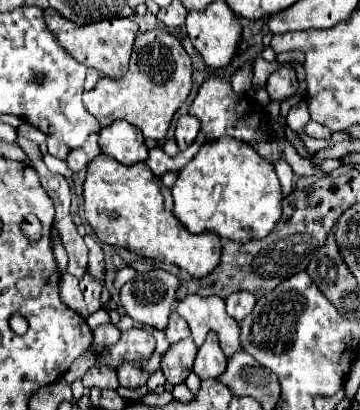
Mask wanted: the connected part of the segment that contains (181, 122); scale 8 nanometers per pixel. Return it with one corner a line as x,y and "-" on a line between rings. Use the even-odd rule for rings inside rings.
186,113
186,115
182,115
182,117
178,119
174,137
176,137
176,143
178,143
180,151
184,151
184,149
196,139
198,131
200,131
200,121
198,121
196,117
192,117
190,113

